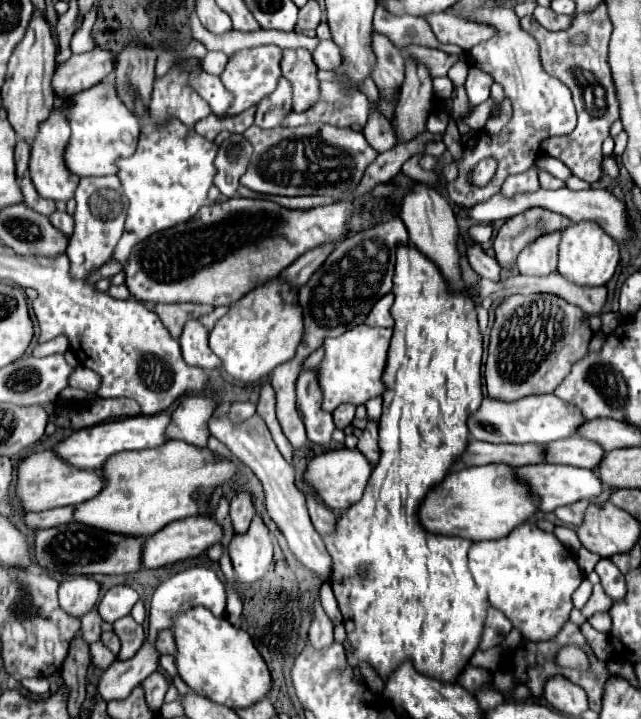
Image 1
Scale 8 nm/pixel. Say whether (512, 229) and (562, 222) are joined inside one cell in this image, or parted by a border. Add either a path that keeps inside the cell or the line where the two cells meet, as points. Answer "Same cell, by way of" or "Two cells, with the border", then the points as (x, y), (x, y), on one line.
Same cell, by way of (537, 226)

